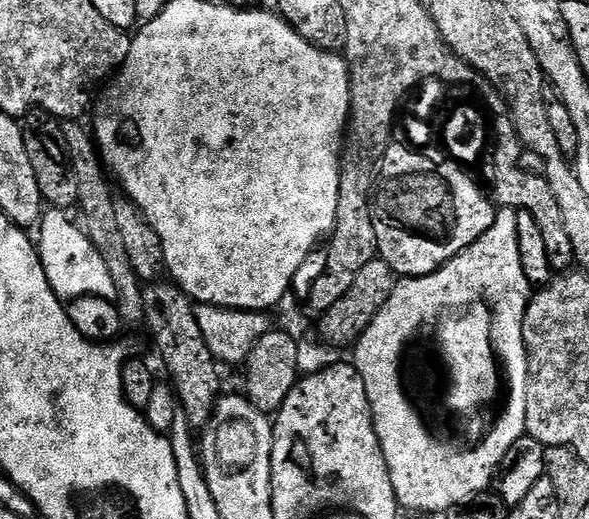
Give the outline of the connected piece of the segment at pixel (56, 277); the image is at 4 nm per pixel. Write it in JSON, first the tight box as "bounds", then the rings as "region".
{"bounds":[37,207,117,302],"region":[[[48,207],[37,225],[39,260],[49,278],[49,286],[53,286],[53,290],[64,302],[82,296],[100,296],[114,301],[117,289],[108,267],[105,266],[105,259],[98,253],[97,246],[87,236],[86,231],[78,223],[75,225],[67,215],[62,208]]]}

